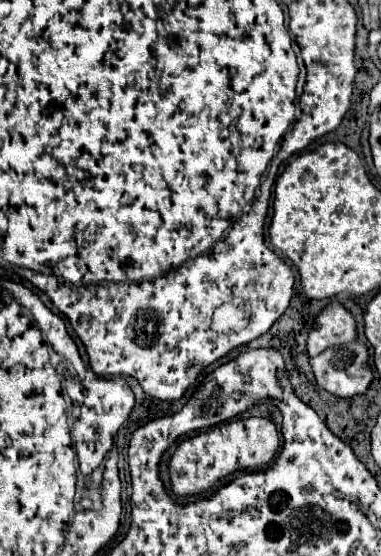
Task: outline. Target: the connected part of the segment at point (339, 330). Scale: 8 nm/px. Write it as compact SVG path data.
M330 302L316 316L306 346L310 356L318 356L330 346L338 346L354 340L356 340L356 322L352 314L340 302Z

